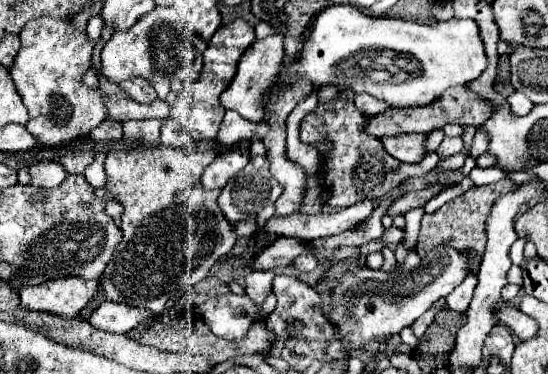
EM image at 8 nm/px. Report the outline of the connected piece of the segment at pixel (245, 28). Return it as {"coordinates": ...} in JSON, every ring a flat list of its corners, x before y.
{"coordinates":[[236,19,226,27,220,27,218,33,208,43,208,49,204,53,204,69,202,75,196,83,184,85,184,89,176,95,174,103,170,105,170,117,178,119,182,129,190,135,190,139,200,141,200,139,212,139,216,131,220,129,222,117,226,109,220,105,220,93,230,85,230,81,236,75,236,65,242,57,242,53,252,45,254,41,254,29,244,21]]}

